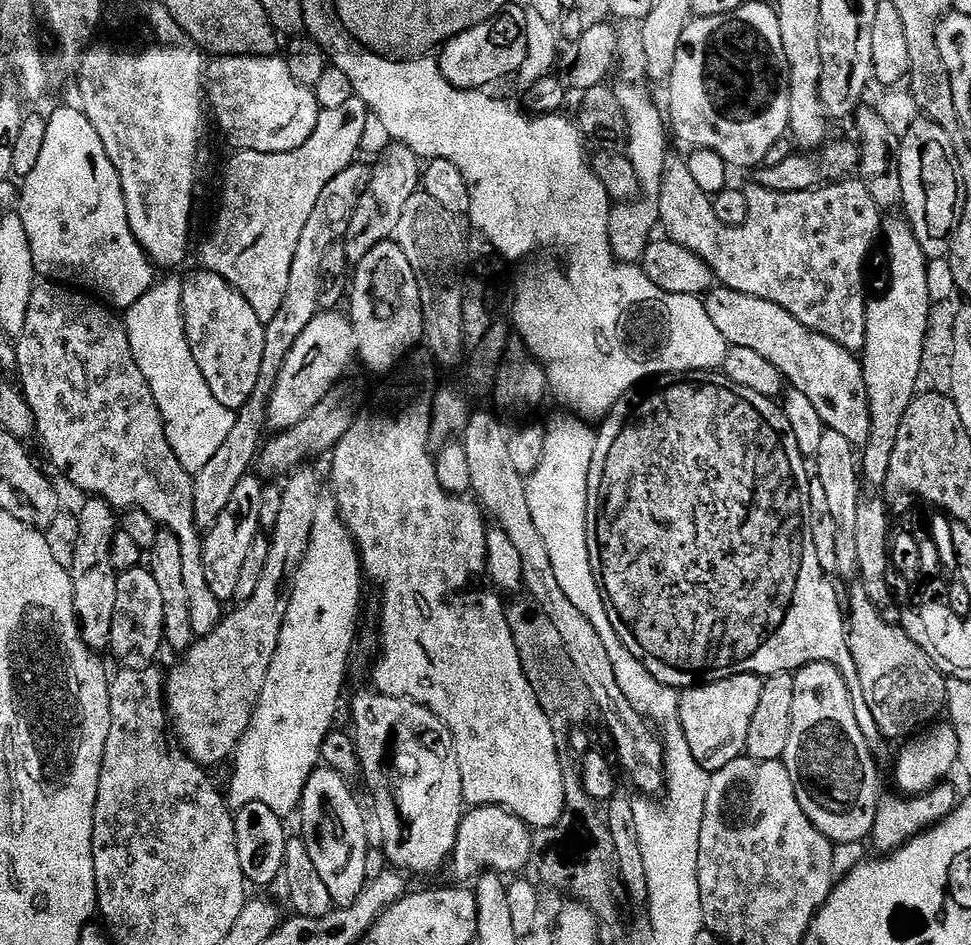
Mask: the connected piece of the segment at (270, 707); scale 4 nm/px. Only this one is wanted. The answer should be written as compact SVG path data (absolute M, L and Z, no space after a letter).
M321 510L316 514L316 521L312 527L312 533L308 539L309 546L306 554L300 563L300 569L296 575L296 581L292 583L292 595L288 598L288 609L286 618L282 622L282 630L278 638L278 650L274 650L274 658L270 662L270 670L266 674L266 682L262 686L262 694L256 703L256 709L252 715L250 726L246 734L240 740L240 745L236 747L234 761L236 769L232 772L232 785L226 788L226 799L233 809L239 810L246 807L250 802L262 802L262 806L270 806L274 814L282 818L295 813L300 806L300 799L304 793L304 784L310 778L310 774L316 771L321 763L320 747L327 738L328 733L333 731L336 720L336 711L340 708L340 695L344 692L344 674L348 670L348 655L352 652L352 643L356 640L356 618L360 614L360 580L362 581L362 569L360 567L360 554L356 551L355 543L351 536L346 534L343 521L335 511Z

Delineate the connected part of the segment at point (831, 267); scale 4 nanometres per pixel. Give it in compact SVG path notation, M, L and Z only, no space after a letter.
M669 155L667 162L664 164L664 173L662 174L662 186L660 187L660 223L659 227L664 228L663 235L667 239L673 240L678 246L684 246L686 250L690 250L694 254L698 254L698 258L702 258L710 266L713 277L723 287L741 292L742 294L750 294L754 298L762 298L766 302L774 302L774 306L782 306L782 310L786 310L798 322L802 322L802 326L806 326L810 330L814 330L818 334L822 334L826 338L830 338L834 342L838 342L838 346L842 346L846 350L857 354L864 351L864 339L866 338L866 314L868 313L868 300L864 296L864 263L868 260L868 251L872 248L872 243L878 240L882 232L882 211L878 207L870 193L866 190L866 186L858 178L845 178L834 184L825 184L819 188L814 188L810 192L791 192L784 194L782 191L766 190L762 186L758 186L754 182L749 183L749 187L745 187L743 191L747 200L747 216L746 222L739 228L728 228L718 218L714 207L714 200L709 193L702 190L702 186L698 186L698 182L694 182L693 176L690 175L690 166L687 159L683 155Z

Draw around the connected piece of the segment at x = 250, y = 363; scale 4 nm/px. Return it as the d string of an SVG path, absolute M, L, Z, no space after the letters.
M196 270L192 277L184 280L182 290L182 306L184 307L184 325L189 334L204 332L204 345L199 345L198 356L200 369L218 402L222 406L238 410L254 394L254 386L258 386L258 378L262 370L262 354L264 353L265 324L254 314L254 308L246 298L230 282L213 272Z

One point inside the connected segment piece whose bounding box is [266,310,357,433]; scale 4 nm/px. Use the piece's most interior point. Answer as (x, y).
(313, 366)

